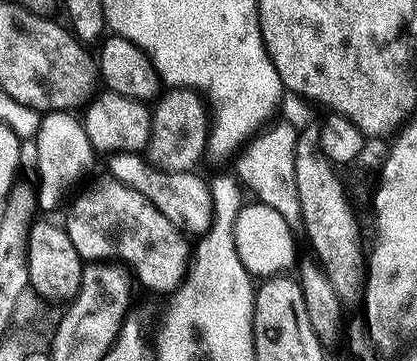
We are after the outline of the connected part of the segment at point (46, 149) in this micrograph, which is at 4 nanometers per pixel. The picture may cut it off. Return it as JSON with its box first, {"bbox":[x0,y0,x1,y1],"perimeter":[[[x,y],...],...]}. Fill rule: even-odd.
{"bbox":[37,112,97,210],"perimeter":[[[72,112],[49,113],[42,118],[42,126],[37,134],[39,141],[39,187],[37,205],[40,210],[55,209],[63,201],[63,196],[79,181],[82,173],[91,169],[97,160],[95,149],[85,135],[85,127]]]}

